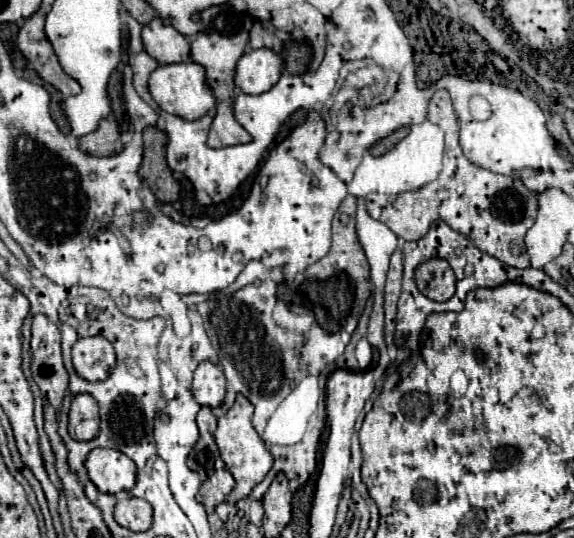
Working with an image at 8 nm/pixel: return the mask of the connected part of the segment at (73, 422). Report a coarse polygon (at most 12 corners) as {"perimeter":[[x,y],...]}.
{"perimeter":[[76,395],[70,407],[70,435],[82,419],[98,417],[92,395]]}

